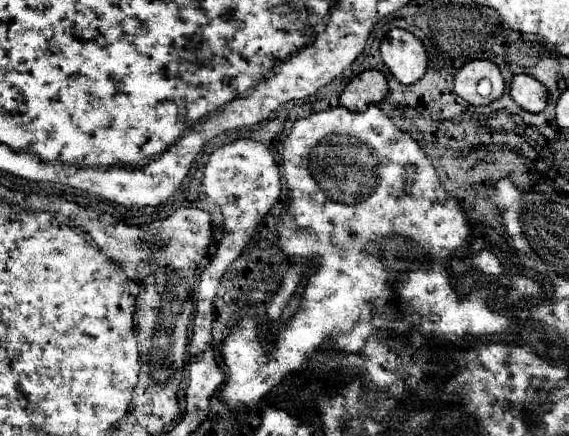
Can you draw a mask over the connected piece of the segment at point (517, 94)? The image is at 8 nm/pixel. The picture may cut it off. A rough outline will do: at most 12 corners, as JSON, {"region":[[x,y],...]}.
{"region":[[527,74],[511,82],[511,98],[527,112],[547,106],[547,88]]}

